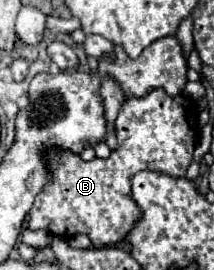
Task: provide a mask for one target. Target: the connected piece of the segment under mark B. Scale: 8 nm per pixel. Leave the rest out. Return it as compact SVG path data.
M153 90L143 98L125 98L121 104L115 132L117 148L109 158L83 160L65 148L47 148L45 166L49 180L37 194L29 212L29 230L47 230L53 236L87 234L95 248L117 244L133 228L139 208L129 198L131 178L139 170L159 170L171 176L185 176L195 148L193 112L195 104L185 96L169 96L165 90Z

